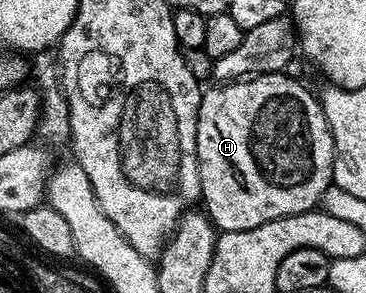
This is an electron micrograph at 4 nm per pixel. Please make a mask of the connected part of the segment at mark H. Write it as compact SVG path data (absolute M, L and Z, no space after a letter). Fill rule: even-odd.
M287 72L267 73L257 77L245 77L242 81L213 84L213 89L203 90L198 115L196 116L196 158L200 168L200 196L202 209L213 226L220 231L250 231L250 227L262 227L262 223L270 223L274 219L282 219L286 215L298 215L308 209L317 208L329 185L333 184L332 164L336 158L336 148L328 120L321 107L317 94L312 94L304 85L299 85Z

